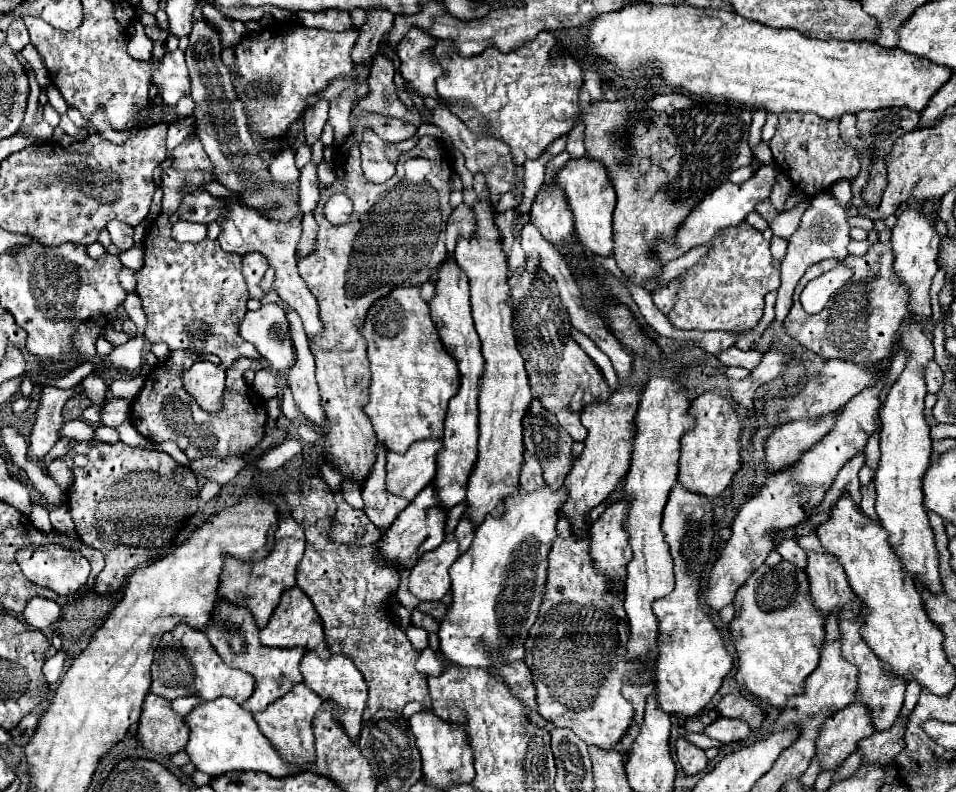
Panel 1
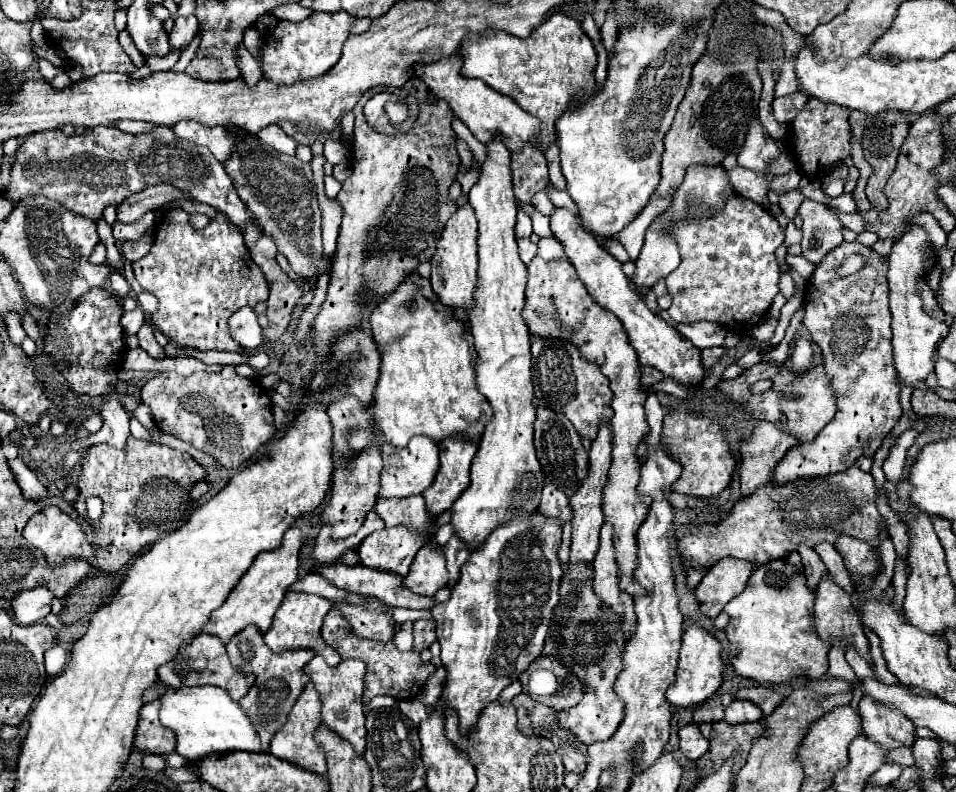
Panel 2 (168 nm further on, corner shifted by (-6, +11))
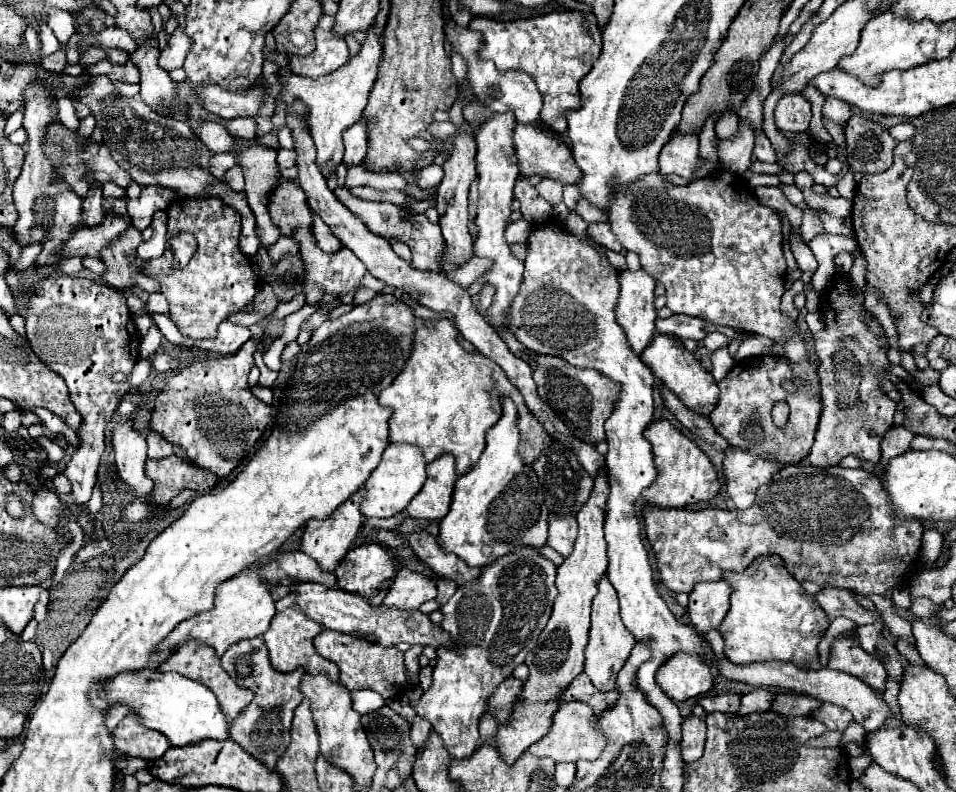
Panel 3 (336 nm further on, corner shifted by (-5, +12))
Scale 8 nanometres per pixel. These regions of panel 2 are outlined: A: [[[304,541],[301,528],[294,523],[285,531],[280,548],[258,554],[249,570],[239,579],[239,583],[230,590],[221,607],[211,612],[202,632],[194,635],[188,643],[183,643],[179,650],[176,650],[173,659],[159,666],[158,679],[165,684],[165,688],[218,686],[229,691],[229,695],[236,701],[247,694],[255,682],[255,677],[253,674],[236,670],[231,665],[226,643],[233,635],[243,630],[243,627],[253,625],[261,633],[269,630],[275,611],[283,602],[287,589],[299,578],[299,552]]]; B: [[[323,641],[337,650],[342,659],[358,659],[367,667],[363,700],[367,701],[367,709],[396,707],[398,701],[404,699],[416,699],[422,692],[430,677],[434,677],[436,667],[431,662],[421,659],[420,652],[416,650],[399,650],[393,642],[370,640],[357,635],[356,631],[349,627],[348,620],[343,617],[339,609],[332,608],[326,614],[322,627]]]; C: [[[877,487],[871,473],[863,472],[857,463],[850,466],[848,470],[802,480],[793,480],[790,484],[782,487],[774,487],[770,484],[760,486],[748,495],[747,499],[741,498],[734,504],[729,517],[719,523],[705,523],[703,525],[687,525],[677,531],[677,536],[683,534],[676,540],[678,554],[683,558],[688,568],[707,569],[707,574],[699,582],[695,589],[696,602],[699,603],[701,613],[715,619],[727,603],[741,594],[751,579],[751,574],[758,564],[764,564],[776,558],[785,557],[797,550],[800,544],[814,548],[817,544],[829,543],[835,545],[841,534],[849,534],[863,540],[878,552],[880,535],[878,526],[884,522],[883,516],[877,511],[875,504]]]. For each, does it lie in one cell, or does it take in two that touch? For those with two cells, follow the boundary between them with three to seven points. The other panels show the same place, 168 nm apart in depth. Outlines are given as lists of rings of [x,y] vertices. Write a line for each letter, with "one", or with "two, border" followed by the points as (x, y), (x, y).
A: two, border (202, 631), (213, 633), (225, 643)
B: two, border (397, 701), (390, 695), (380, 694), (373, 697), (369, 702)
C: two, border (756, 564), (749, 559), (725, 556), (721, 557), (707, 569)

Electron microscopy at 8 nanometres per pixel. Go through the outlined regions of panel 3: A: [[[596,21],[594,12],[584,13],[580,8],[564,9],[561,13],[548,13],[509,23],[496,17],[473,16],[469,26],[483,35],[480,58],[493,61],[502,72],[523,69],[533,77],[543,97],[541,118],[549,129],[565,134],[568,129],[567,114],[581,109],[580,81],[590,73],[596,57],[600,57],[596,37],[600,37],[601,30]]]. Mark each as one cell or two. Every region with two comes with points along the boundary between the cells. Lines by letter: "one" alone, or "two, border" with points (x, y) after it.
A: one

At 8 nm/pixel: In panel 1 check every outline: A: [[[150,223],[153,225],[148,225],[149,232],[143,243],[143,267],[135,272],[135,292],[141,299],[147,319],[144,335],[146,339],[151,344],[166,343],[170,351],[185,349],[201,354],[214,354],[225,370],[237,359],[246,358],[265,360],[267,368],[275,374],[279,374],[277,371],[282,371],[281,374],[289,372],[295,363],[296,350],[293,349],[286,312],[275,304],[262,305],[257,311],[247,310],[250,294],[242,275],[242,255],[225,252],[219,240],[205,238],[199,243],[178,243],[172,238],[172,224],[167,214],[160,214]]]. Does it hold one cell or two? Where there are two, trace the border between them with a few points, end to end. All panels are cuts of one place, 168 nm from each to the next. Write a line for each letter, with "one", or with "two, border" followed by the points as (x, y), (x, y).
A: two, border (248, 310), (241, 318), (237, 332), (254, 346), (262, 358)

